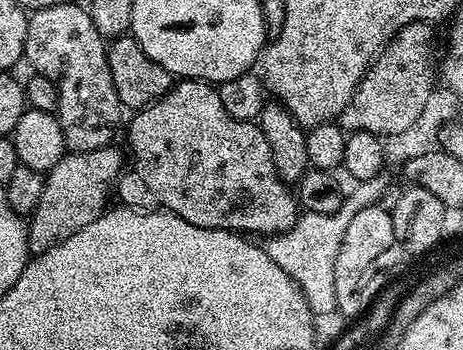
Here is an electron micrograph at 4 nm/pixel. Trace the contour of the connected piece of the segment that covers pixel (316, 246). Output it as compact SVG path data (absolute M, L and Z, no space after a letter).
M379 176L359 182L353 188L354 195L347 197L341 208L334 214L303 213L298 223L282 234L267 237L264 248L286 275L302 289L306 302L316 314L333 314L338 309L336 304L336 256L340 252L340 244L344 240L344 232L348 232L348 220L356 216L358 210L373 206L380 200L381 193L387 188L385 177Z

